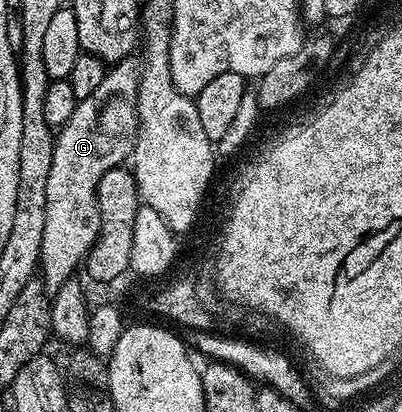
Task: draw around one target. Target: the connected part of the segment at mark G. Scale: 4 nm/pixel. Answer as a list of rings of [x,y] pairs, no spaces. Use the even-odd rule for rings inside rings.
[[[135,57],[111,65],[96,95],[79,99],[76,111],[68,120],[68,124],[59,129],[54,150],[52,169],[48,176],[48,188],[45,190],[46,214],[44,237],[41,240],[41,256],[39,258],[40,281],[47,295],[53,296],[61,286],[68,282],[76,266],[81,265],[83,258],[89,253],[99,232],[98,186],[100,177],[111,168],[123,165],[133,153],[134,141],[138,135],[137,92],[140,64]]]

